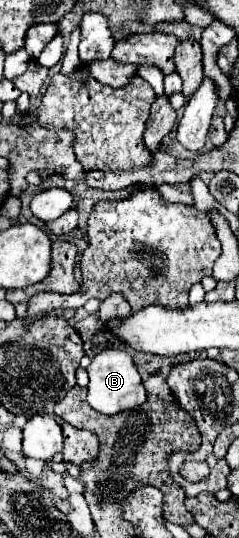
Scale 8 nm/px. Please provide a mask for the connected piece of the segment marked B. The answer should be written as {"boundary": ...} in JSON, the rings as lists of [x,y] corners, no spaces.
{"boundary":[[[106,348],[96,354],[88,366],[88,404],[100,414],[118,414],[130,408],[138,408],[146,402],[146,390],[142,386],[142,378],[130,358],[128,352]]]}

